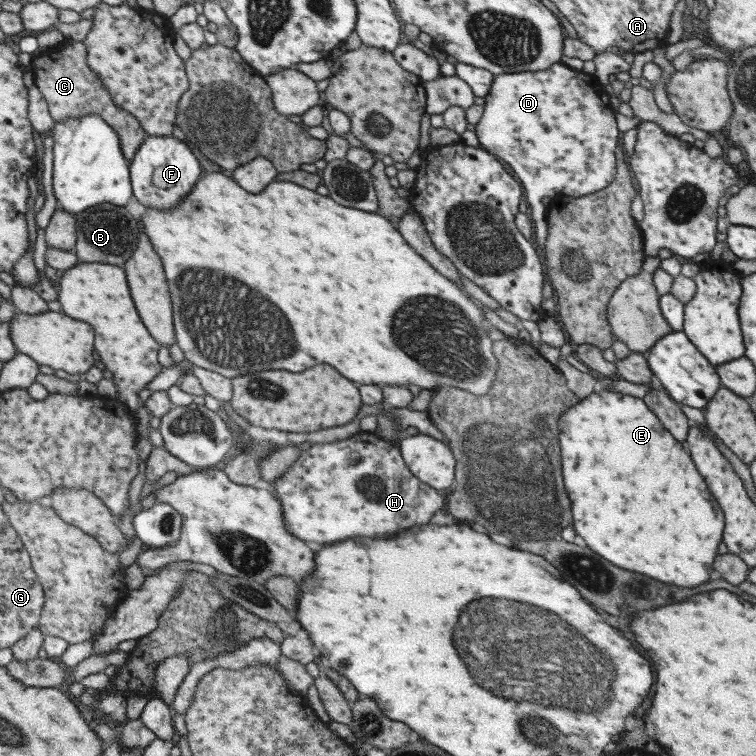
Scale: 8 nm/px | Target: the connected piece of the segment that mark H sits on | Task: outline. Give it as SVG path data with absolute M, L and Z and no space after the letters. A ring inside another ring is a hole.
M360 431L355 435L343 440L343 442L333 442L333 444L313 444L309 450L299 452L297 460L279 477L272 482L274 491L271 493L281 506L281 516L283 516L283 526L297 539L305 542L319 542L319 544L331 544L331 542L341 542L351 536L385 536L385 534L395 534L403 528L415 526L417 524L428 524L431 515L445 509L446 496L439 494L437 490L421 482L416 476L412 476L400 456L398 446L395 442L381 440L375 434Z

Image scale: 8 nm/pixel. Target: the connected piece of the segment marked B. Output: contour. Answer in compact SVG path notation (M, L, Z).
M109 203L91 206L74 214L76 220L76 243L73 251L81 263L105 263L121 266L127 256L135 250L137 234L141 226L137 226L135 218L129 214L125 207Z

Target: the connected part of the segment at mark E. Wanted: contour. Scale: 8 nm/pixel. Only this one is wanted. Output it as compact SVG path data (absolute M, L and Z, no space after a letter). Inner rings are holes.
M615 391L594 392L557 418L565 492L571 500L573 528L589 550L617 568L645 574L653 580L693 588L707 582L711 562L721 542L723 516L695 470L690 454L675 441L643 400Z

